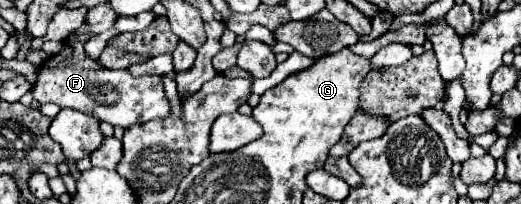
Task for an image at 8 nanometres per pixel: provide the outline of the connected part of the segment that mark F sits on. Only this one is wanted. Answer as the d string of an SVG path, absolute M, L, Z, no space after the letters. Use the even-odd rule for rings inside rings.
M81 25L71 39L63 41L59 53L45 59L39 67L39 79L31 89L31 95L39 103L57 103L59 107L75 109L85 115L93 115L99 121L107 121L111 125L129 127L135 123L145 123L149 119L165 117L169 113L169 101L165 97L161 77L143 75L133 77L127 69L111 71L103 67L99 61L85 55L83 45L91 39L89 27Z

